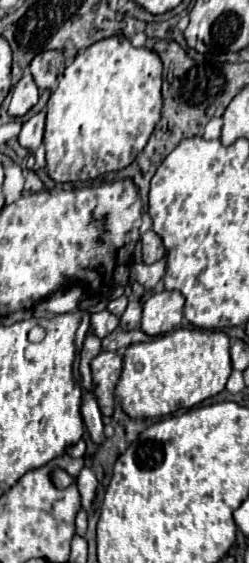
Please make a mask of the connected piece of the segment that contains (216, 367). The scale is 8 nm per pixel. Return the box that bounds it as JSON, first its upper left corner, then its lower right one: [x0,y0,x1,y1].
[116,330,232,418]

